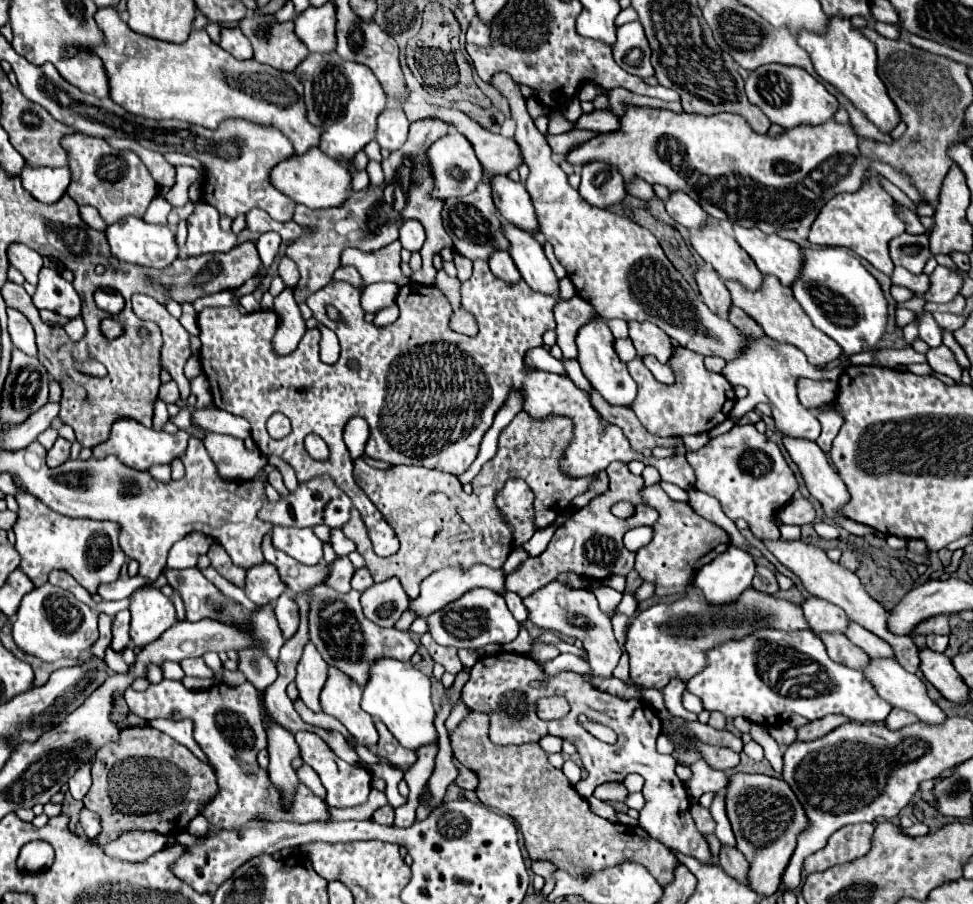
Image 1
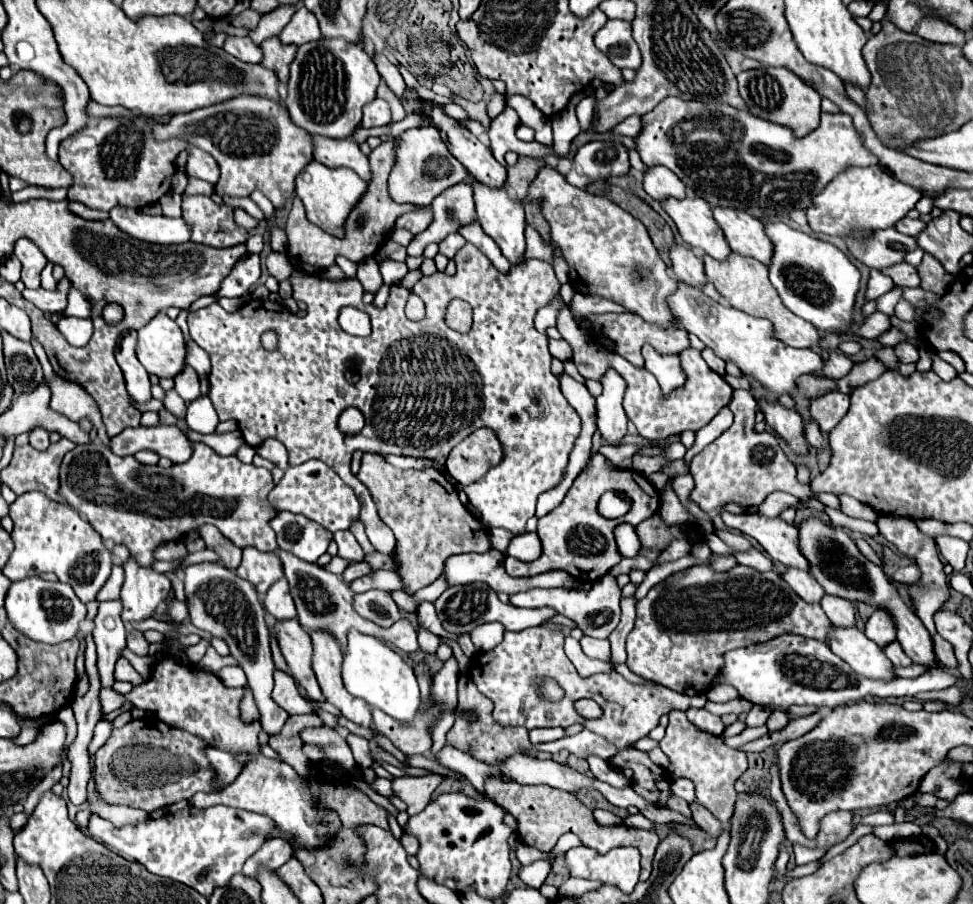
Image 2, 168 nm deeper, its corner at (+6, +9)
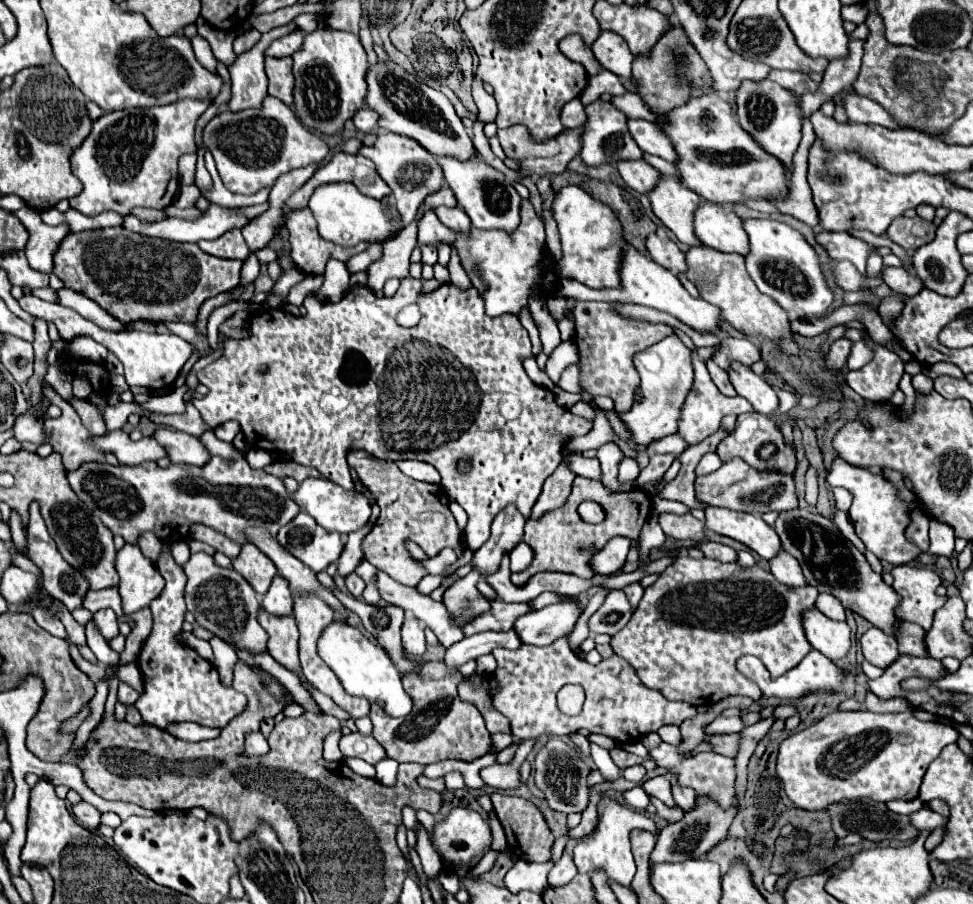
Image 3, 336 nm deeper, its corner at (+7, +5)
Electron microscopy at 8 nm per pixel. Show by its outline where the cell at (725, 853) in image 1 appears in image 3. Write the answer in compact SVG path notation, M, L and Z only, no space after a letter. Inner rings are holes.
M674 783L674 785L672 785L672 797L674 797L676 805L678 805L678 807L682 807L684 811L694 809L694 803L696 803L696 793L694 793L692 789L688 789L688 787L680 785L680 783Z

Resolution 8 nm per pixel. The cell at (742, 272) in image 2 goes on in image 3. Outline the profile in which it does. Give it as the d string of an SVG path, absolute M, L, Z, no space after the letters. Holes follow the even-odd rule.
M698 245L698 247L688 249L686 261L688 261L686 277L696 285L700 297L708 301L710 305L720 307L720 315L734 329L738 329L744 335L762 335L770 341L778 341L784 353L788 355L798 353L794 335L790 333L788 315L784 313L784 309L780 309L780 305L776 305L776 301L772 301L770 297L758 291L758 287L752 283L746 271L742 255L734 255L734 253L730 255L730 253L722 253L722 251Z

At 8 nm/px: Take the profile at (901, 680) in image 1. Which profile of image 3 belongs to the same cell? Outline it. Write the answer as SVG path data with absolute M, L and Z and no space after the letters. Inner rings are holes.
M812 607L802 613L802 625L808 637L808 643L816 651L824 653L828 659L836 661L848 655L850 627L846 623L832 621L824 613L820 613L816 607Z

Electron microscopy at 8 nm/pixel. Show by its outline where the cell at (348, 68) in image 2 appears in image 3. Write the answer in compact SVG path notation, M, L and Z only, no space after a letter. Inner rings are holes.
M316 29L306 33L304 45L292 55L294 59L294 105L300 121L326 135L338 133L348 119L364 105L368 85L366 85L366 51L358 35L336 31L336 29Z

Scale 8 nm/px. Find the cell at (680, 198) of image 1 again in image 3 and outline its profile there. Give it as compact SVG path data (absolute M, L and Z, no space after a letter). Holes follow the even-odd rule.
M644 159L616 161L616 169L620 177L638 193L648 193L648 189L652 189L660 179L660 173Z

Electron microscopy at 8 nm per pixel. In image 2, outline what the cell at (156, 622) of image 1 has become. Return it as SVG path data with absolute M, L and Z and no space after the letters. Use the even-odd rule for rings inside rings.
M131 557L127 563L123 563L123 569L125 569L125 583L121 589L123 621L135 623L153 617L157 607L169 595L171 581L163 573L155 573L151 567L137 565L137 561Z

